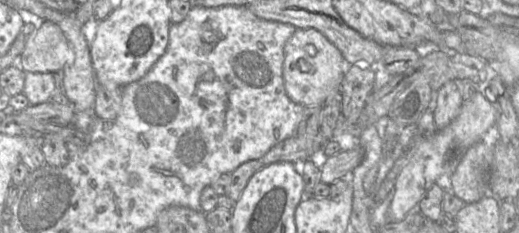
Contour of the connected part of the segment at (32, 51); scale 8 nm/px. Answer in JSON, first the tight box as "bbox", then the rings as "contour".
{"bbox":[19,21,73,73],"contour":[[[43,21],[26,42],[19,66],[25,73],[62,73],[73,61],[73,50],[60,27]]]}

